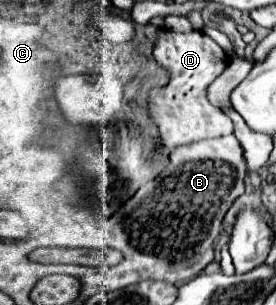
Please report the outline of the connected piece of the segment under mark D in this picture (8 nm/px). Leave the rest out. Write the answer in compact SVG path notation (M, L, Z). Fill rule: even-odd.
M161 29L159 39L155 43L153 55L161 67L171 73L171 81L167 87L153 89L149 95L149 113L159 127L163 145L167 149L175 149L179 145L197 143L211 137L231 135L233 123L231 119L213 107L207 99L207 87L225 71L227 55L225 51L208 35L199 30L189 33L176 33Z

